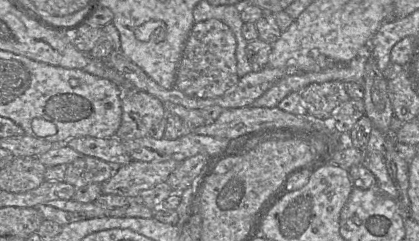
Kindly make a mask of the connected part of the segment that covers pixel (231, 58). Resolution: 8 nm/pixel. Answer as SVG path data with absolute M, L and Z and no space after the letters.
M218 19L195 23L177 68L175 88L193 98L214 98L233 89L239 81L237 41L232 30Z

